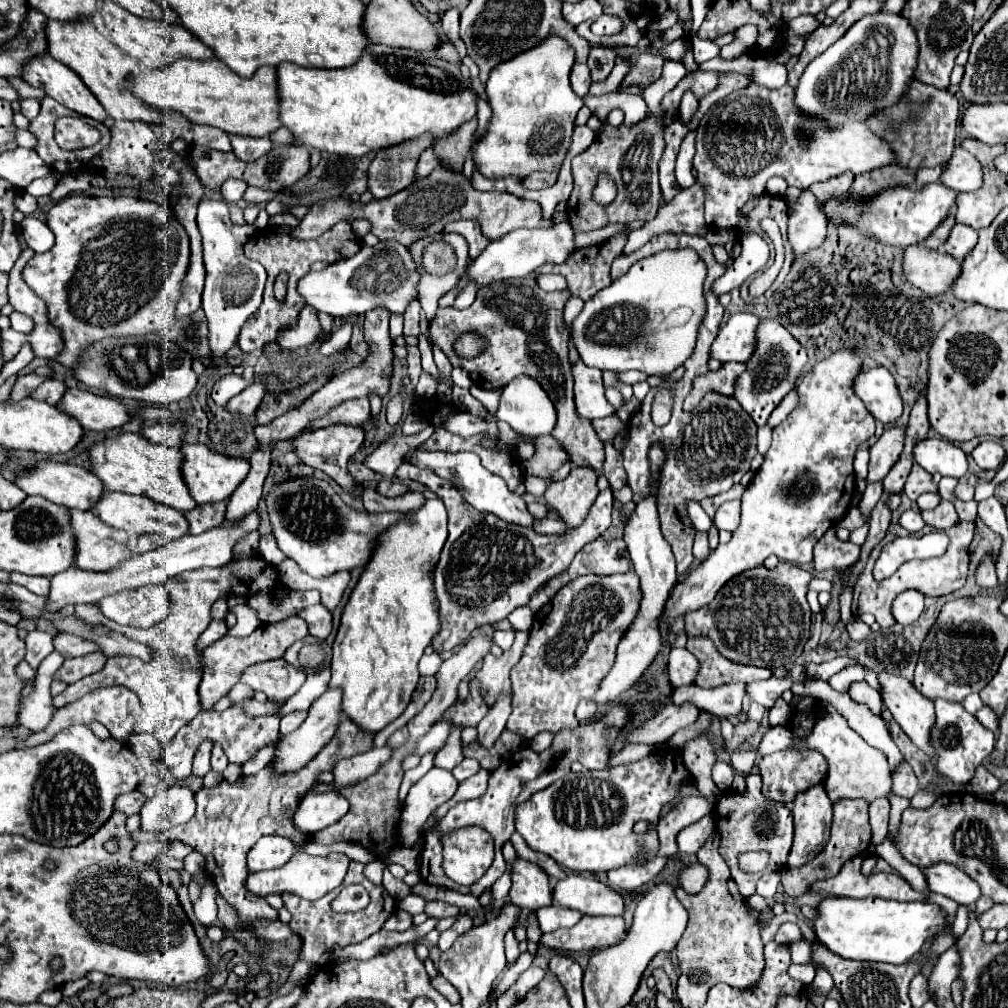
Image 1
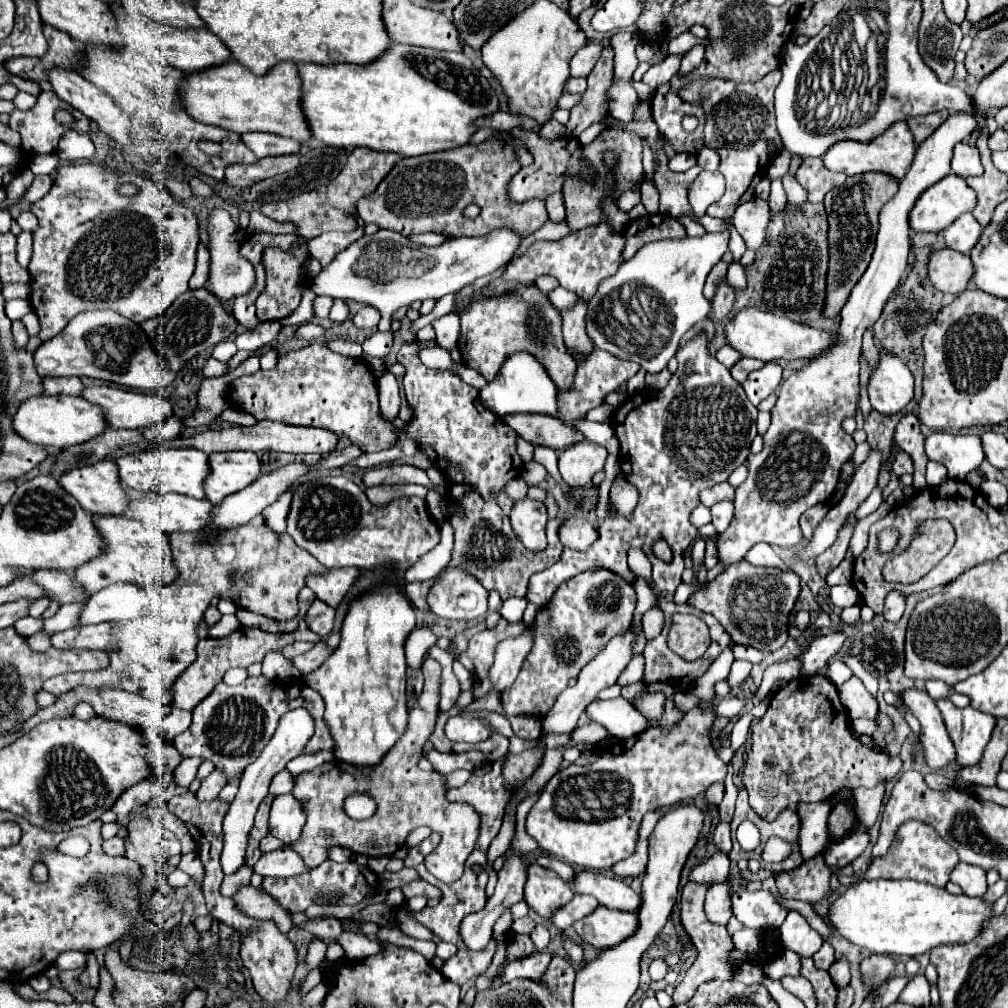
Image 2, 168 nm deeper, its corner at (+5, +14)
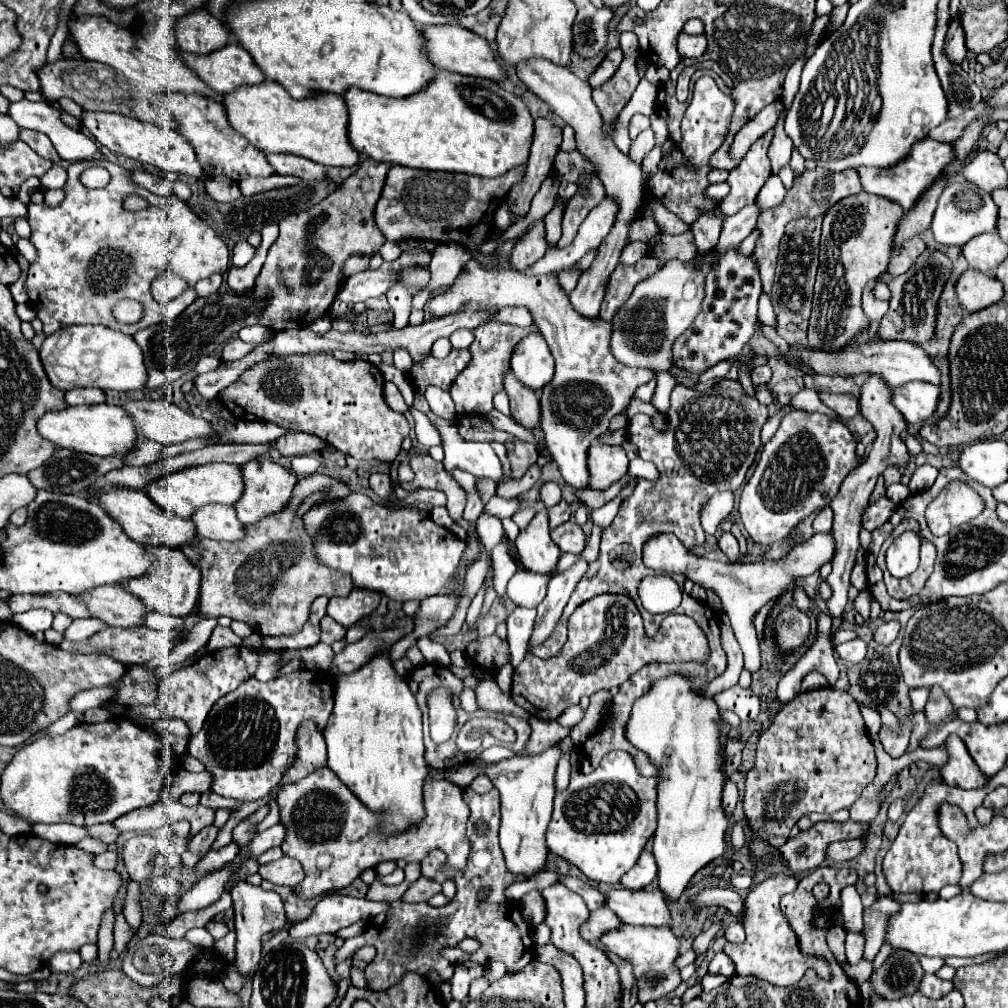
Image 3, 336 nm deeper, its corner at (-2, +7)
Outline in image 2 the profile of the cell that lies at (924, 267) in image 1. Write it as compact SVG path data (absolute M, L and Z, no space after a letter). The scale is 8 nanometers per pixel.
M939 249L929 259L929 279L935 289L943 293L959 295L969 289L975 269L971 257L965 253L953 253L951 249Z

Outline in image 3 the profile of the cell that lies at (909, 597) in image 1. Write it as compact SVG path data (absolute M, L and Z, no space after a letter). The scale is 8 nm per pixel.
M890 620L890 622L882 622L880 626L874 628L874 638L880 644L890 644L890 642L896 640L898 632L900 632L900 622L898 620Z

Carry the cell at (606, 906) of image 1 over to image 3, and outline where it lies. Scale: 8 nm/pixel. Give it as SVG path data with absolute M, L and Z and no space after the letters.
M612 888L606 892L604 906L616 912L624 924L670 926L670 912L662 892Z

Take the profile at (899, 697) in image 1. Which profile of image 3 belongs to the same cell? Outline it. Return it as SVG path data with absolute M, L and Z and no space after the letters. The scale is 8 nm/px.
M948 736L944 746L948 752L948 762L938 768L942 782L958 788L980 788L986 784L988 778L980 772L958 736Z

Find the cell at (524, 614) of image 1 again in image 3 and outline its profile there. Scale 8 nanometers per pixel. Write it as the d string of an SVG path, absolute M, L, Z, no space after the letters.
M516 606L506 620L506 624L508 624L508 644L510 644L510 652L512 652L512 666L518 666L526 656L528 638L534 630L534 618L536 618L534 608Z

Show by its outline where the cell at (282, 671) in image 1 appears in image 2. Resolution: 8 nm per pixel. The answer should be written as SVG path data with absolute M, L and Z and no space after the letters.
M319 641L311 651L295 657L295 659L293 659L293 665L295 665L301 673L311 673L311 671L315 671L331 653L333 653L333 649L329 649L329 647L325 645L325 641Z

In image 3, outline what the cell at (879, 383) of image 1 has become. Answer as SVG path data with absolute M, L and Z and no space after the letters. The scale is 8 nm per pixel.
M910 382L892 390L892 404L904 414L908 424L916 424L932 416L938 404L938 386L928 382Z

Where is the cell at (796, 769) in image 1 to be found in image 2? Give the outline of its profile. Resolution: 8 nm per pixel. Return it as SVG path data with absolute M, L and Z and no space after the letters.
M805 675L805 677L797 677L793 681L789 681L787 685L783 685L773 697L771 697L771 703L769 703L769 709L767 713L755 721L751 725L751 747L749 747L749 753L747 753L747 761L745 761L745 769L743 769L743 785L749 793L749 805L751 809L765 821L775 821L779 817L781 811L785 811L787 807L795 809L799 803L815 803L815 801L827 801L831 799L835 793L839 793L841 789L857 789L857 787L875 787L879 781L889 781L893 779L897 773L901 771L901 759L895 757L895 755L889 755L889 753L883 753L879 749L869 749L865 747L859 739L853 737L851 733L851 721L849 721L849 715L845 711L845 707L841 705L839 701L839 693L837 693L837 687L823 675Z

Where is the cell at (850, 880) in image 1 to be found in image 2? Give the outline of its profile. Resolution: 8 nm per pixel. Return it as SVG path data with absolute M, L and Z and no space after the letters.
M905 821L905 833L897 831L889 851L875 857L873 865L867 869L865 879L915 879L921 883L931 883L935 887L945 887L949 873L959 863L955 849L941 839L941 835L921 821Z

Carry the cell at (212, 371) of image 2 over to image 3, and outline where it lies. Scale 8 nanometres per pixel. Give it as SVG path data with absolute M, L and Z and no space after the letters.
M206 356L206 358L202 358L202 360L196 364L196 372L198 372L198 374L206 374L206 372L216 370L218 366L220 366L220 360L218 360L218 358Z

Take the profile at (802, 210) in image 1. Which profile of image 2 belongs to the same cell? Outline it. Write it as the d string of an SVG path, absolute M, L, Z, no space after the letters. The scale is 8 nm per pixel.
M785 173L783 177L783 187L787 191L787 201L791 207L801 207L805 203L805 189L797 183L795 175L791 173Z

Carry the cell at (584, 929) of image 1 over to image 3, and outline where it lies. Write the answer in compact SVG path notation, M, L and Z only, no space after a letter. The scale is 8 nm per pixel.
M620 924L616 932L604 932L600 942L620 958L632 962L634 976L640 986L640 1002L658 1000L662 996L672 994L680 984L680 974L672 968L672 962L678 958L678 938L670 928L648 928L648 926L630 926Z

